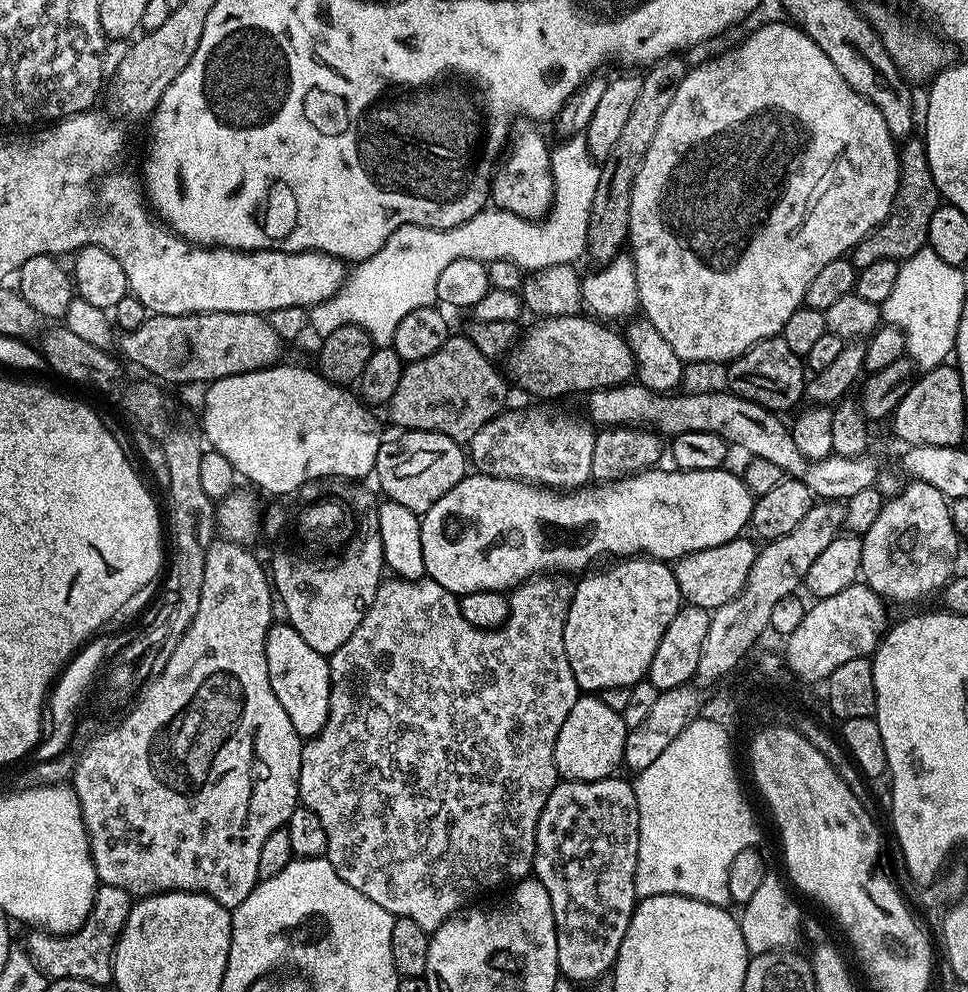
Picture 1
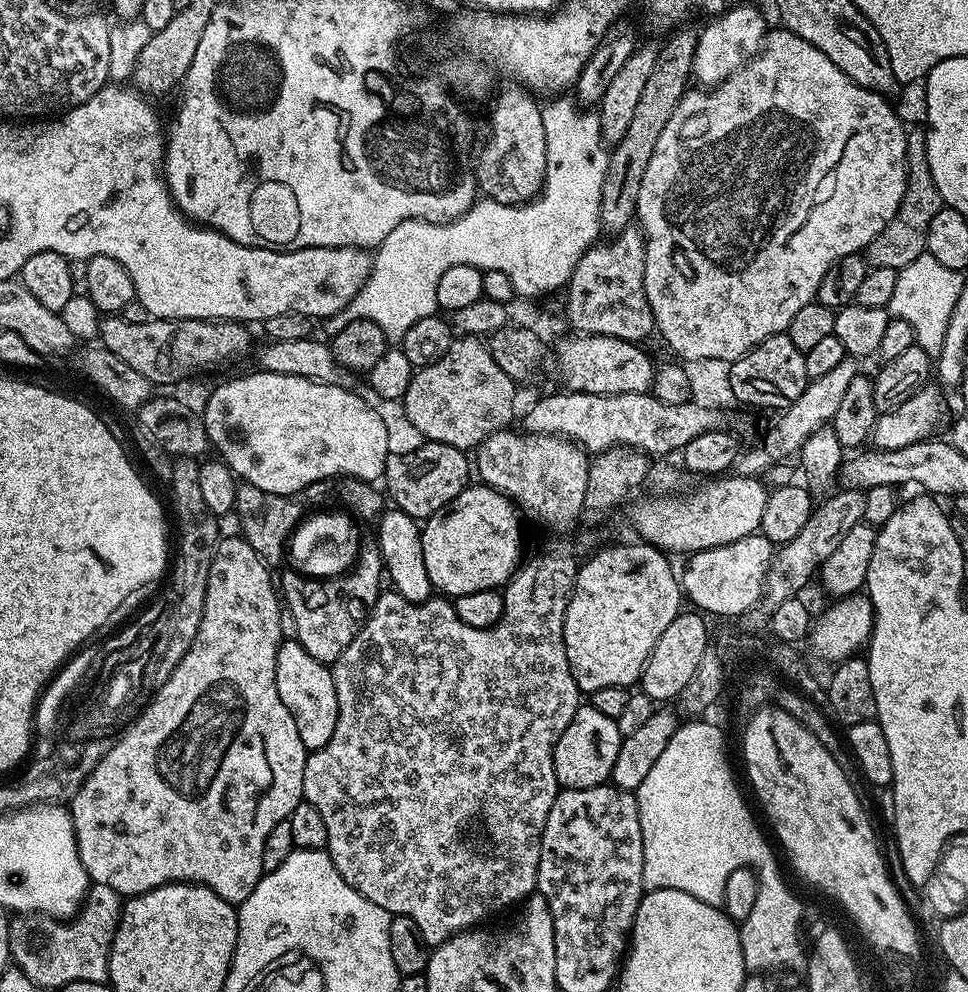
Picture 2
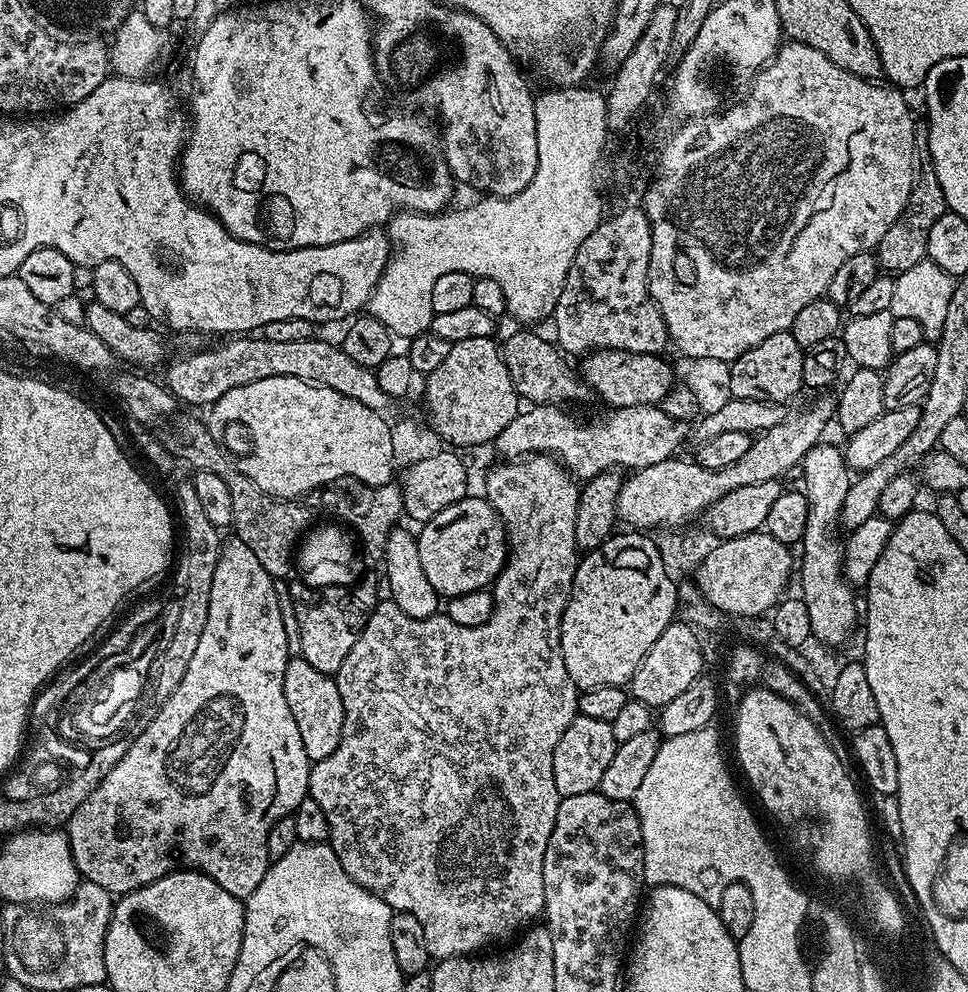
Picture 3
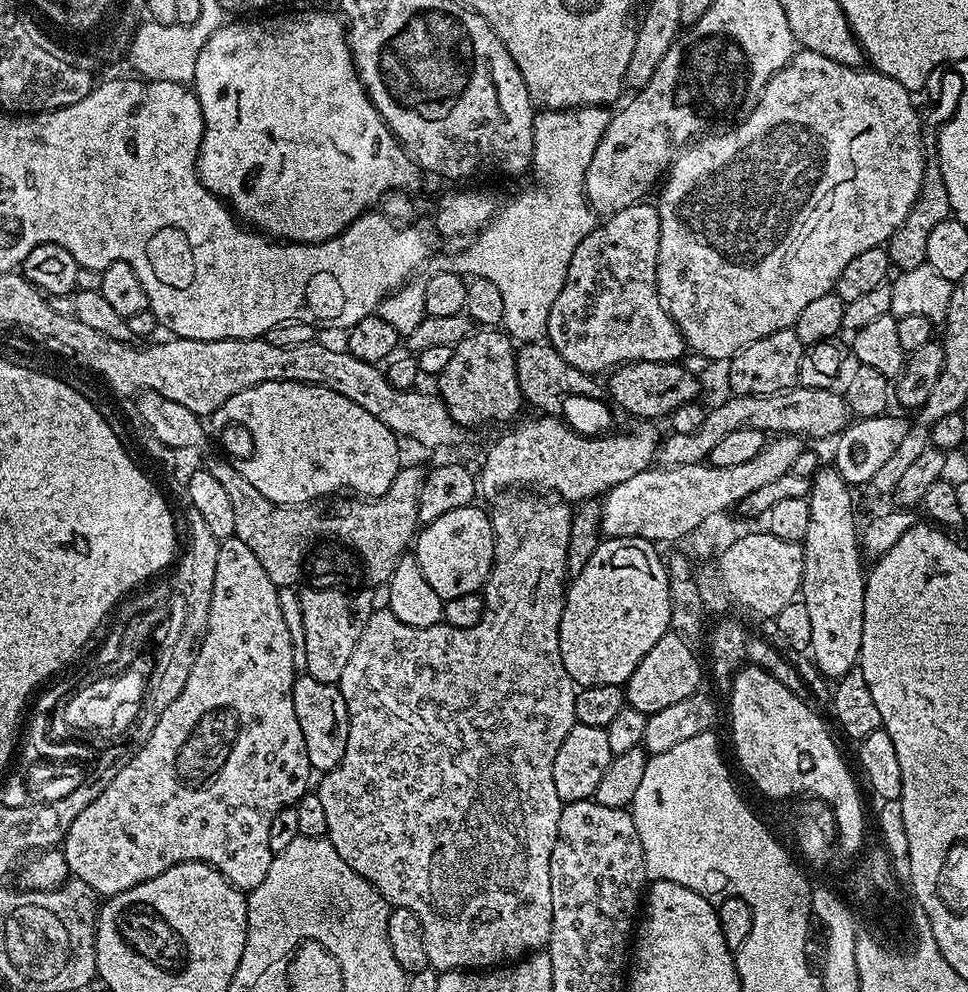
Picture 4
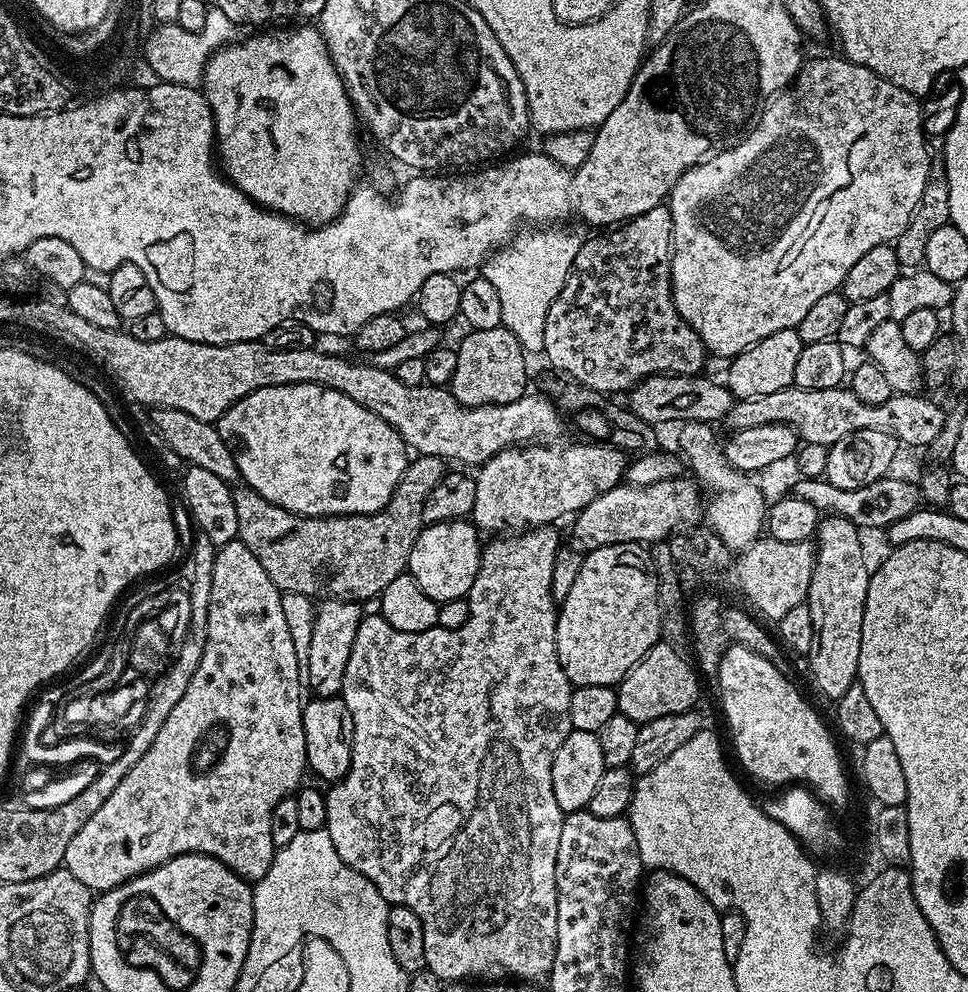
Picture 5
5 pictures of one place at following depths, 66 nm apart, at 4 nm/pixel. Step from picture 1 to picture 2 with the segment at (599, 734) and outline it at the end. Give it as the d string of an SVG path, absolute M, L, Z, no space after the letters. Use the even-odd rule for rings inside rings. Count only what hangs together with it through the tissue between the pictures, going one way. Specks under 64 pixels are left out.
M591 706L577 708L574 718L570 718L570 726L562 730L562 738L558 738L554 750L554 774L557 785L561 789L593 788L609 783L614 762L618 762L621 739L616 721L610 719L602 710L596 710Z

